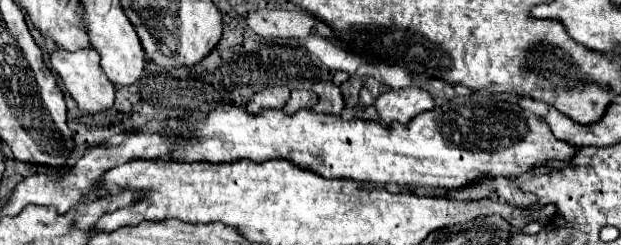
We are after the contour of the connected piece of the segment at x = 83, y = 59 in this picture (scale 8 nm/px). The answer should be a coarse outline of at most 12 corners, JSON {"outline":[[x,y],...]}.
{"outline":[[49,43],[51,65],[81,111],[113,105],[115,85],[93,47],[63,51]]}

